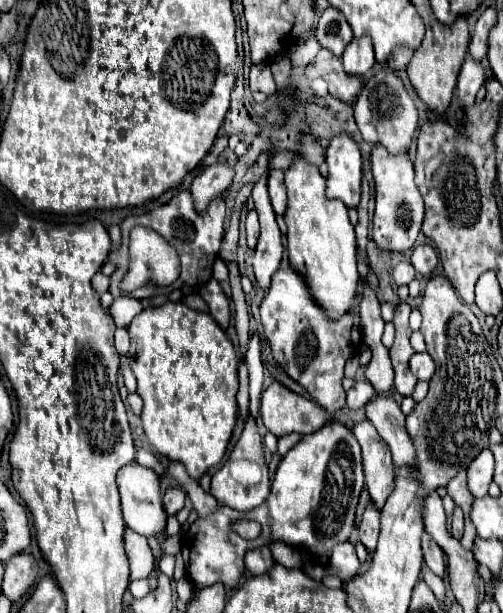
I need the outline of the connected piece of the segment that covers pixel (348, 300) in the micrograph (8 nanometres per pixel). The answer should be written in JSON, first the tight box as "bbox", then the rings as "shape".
{"bbox":[284,154,356,318],"shape":[[[302,154],[292,156],[290,168],[284,172],[288,206],[284,220],[288,226],[288,258],[290,264],[306,276],[316,302],[330,318],[340,318],[352,308],[356,294],[356,240],[354,226],[348,218],[348,208],[340,200],[328,200],[324,188],[326,178],[316,164],[310,164]]]}

